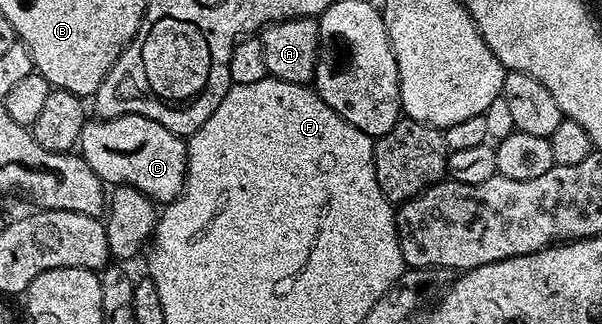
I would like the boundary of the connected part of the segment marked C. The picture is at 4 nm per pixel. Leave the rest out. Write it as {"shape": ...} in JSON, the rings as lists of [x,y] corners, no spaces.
{"shape":[[[141,115],[93,120],[85,122],[78,154],[105,184],[138,189],[157,205],[173,203],[179,197],[188,176],[188,144],[181,136]]]}

